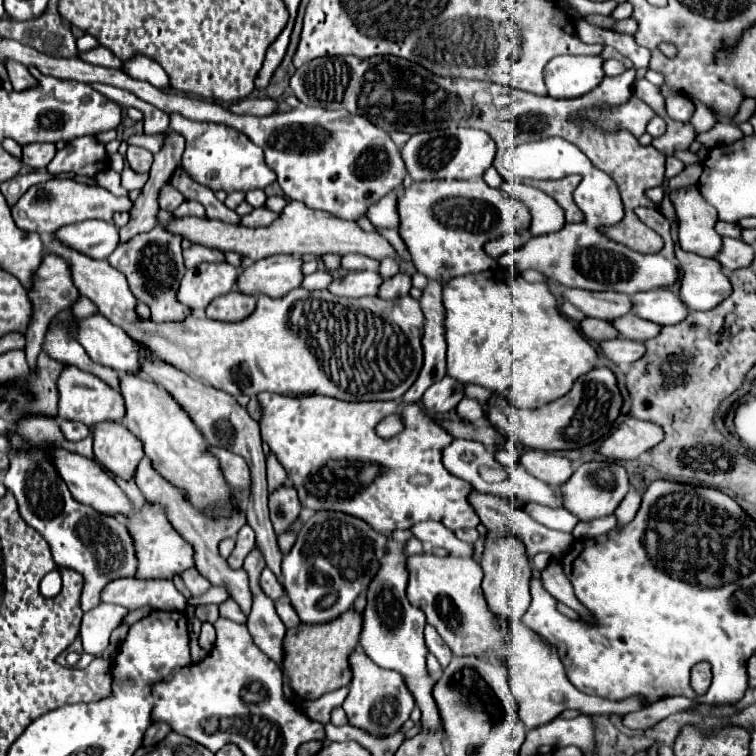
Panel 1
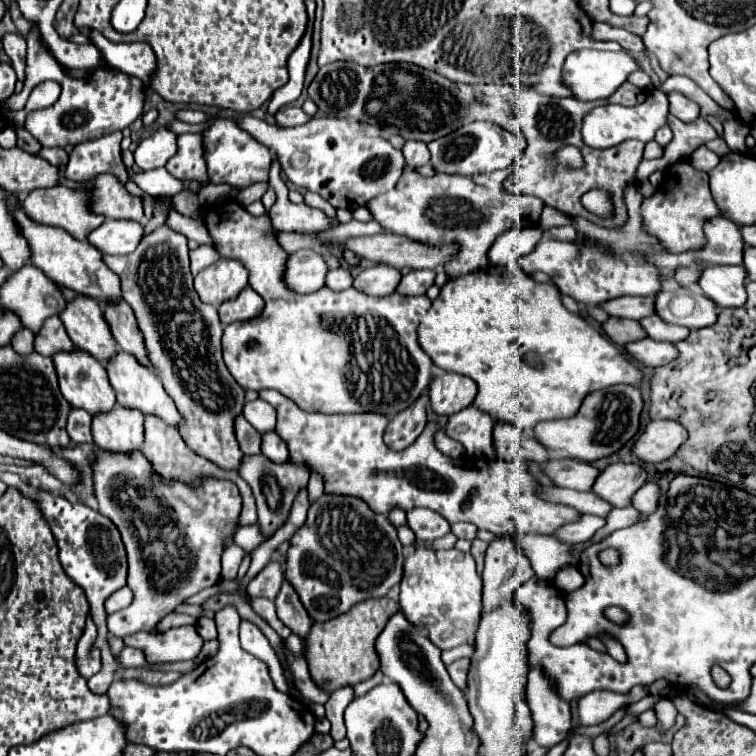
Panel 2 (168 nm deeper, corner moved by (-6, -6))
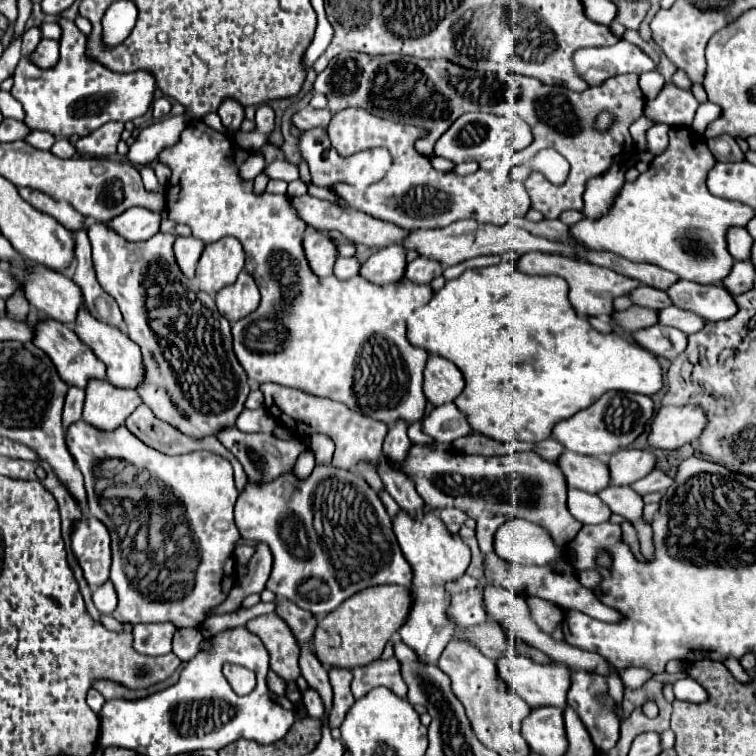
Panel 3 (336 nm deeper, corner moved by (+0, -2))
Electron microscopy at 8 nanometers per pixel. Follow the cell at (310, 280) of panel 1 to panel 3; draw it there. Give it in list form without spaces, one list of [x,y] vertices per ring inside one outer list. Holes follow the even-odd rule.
[[[339,258],[335,262],[335,276],[337,278],[343,278],[343,280],[353,278],[359,274],[359,270],[361,270],[361,262],[357,258]]]

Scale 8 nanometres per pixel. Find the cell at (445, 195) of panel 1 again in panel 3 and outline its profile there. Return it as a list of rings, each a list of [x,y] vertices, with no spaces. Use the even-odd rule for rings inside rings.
[[[345,108],[337,112],[327,128],[327,134],[331,146],[339,152],[339,156],[351,156],[367,148],[387,148],[393,156],[393,166],[383,180],[369,188],[337,182],[331,186],[331,190],[349,208],[355,208],[359,212],[365,210],[365,214],[375,214],[385,222],[393,222],[407,229],[443,228],[463,218],[473,218],[477,222],[489,224],[507,224],[511,216],[527,214],[531,204],[521,180],[507,180],[503,184],[497,184],[491,172],[481,168],[469,176],[459,176],[455,172],[437,172],[431,168],[431,160],[413,148],[421,132],[421,128],[373,116],[363,108]],[[439,204],[445,204],[445,210],[439,212]]]

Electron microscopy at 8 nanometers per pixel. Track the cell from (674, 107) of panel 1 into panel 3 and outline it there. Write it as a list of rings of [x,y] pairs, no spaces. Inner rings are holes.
[[[667,82],[659,96],[645,104],[645,116],[653,124],[667,126],[691,126],[699,102],[691,90],[677,88],[673,82]]]

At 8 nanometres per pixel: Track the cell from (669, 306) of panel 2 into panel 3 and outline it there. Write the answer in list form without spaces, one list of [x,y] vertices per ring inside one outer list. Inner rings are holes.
[[[679,280],[667,290],[669,298],[673,298],[675,306],[681,306],[685,310],[693,310],[695,314],[701,314],[707,322],[725,320],[737,314],[737,302],[735,296],[725,290],[725,286],[715,284],[697,284],[689,280]]]

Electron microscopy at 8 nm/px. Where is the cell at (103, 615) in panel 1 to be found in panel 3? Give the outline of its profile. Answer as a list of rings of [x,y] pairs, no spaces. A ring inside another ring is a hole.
[[[77,420],[65,430],[65,444],[85,476],[89,516],[101,520],[111,537],[113,564],[109,580],[119,596],[113,616],[119,622],[131,624],[171,622],[175,628],[199,630],[209,618],[209,612],[225,602],[237,580],[233,550],[241,534],[233,522],[233,506],[239,492],[233,482],[231,464],[211,452],[167,456],[143,444],[125,426],[103,432],[89,426],[85,420]],[[127,464],[133,466],[135,472],[147,472],[155,480],[167,480],[171,492],[183,500],[191,530],[191,548],[189,552],[181,552],[179,548],[171,552],[175,556],[173,564],[157,560],[159,552],[155,550],[143,552],[143,548],[137,550],[137,546],[129,548],[129,534],[123,530],[123,512],[127,512],[123,476]]]

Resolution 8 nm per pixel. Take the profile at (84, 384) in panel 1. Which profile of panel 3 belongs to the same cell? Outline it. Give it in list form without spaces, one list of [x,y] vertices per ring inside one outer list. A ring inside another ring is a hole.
[[[41,318],[37,322],[37,326],[33,326],[33,344],[37,348],[41,348],[55,364],[59,376],[69,382],[71,386],[87,386],[87,380],[89,378],[105,378],[105,366],[103,362],[89,350],[89,346],[85,346],[77,334],[67,328],[65,324],[57,322],[57,320],[51,320],[51,318]]]

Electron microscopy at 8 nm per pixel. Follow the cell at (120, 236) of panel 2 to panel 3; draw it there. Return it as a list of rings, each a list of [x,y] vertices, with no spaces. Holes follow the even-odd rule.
[[[135,206],[135,208],[129,208],[125,214],[113,218],[113,222],[109,222],[109,226],[113,226],[113,230],[119,230],[119,234],[123,238],[127,238],[131,242],[139,242],[139,240],[147,240],[159,232],[161,214]]]

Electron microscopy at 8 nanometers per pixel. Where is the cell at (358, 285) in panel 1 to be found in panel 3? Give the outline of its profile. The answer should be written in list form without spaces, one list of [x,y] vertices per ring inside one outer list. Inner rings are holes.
[[[401,244],[397,246],[389,246],[389,248],[381,248],[379,252],[375,252],[361,268],[361,276],[369,278],[371,282],[377,284],[389,284],[389,282],[397,282],[403,278],[405,274],[405,248]]]

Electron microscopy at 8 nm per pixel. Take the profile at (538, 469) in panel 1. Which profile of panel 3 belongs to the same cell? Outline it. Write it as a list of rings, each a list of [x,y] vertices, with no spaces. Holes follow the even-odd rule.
[[[565,450],[565,454],[557,460],[557,464],[561,466],[567,478],[569,488],[579,488],[589,494],[599,494],[603,488],[611,484],[609,466],[599,458]]]

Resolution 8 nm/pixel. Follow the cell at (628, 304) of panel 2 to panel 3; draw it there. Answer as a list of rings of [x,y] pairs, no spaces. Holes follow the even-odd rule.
[[[639,286],[637,290],[631,292],[631,298],[639,306],[649,306],[655,310],[663,310],[665,306],[671,306],[671,298],[667,292],[651,288],[651,286]]]

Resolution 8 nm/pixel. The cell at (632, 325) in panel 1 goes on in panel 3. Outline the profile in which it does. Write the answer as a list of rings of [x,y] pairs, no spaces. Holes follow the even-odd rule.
[[[669,306],[669,308],[661,310],[659,312],[659,322],[665,324],[665,326],[679,328],[685,334],[695,334],[707,324],[707,320],[693,314],[691,310],[683,310],[683,308],[677,308],[677,306]]]

